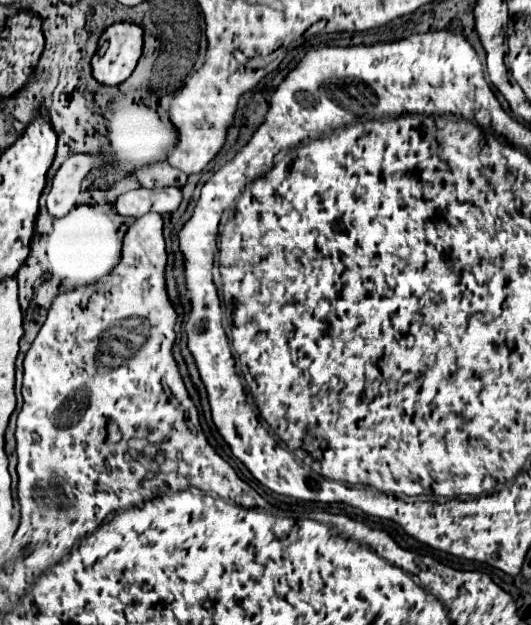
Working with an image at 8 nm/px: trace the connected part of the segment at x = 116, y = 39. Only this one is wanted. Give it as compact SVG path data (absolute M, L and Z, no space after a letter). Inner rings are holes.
M114 23L102 33L100 45L104 43L108 45L106 53L92 57L92 77L102 85L120 85L132 75L142 55L142 29L136 23Z

